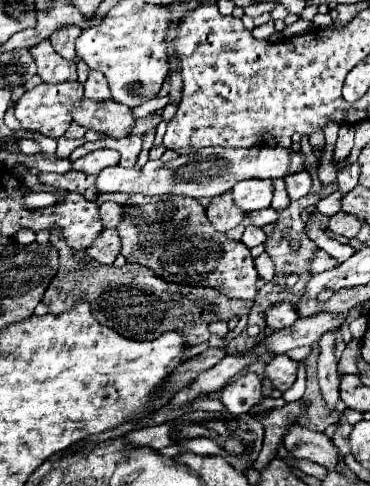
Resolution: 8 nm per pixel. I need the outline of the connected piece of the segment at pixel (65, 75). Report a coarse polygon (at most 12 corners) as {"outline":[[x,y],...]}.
{"outline":[[50,40],[30,48],[42,82],[72,82],[76,64],[58,56]]}

